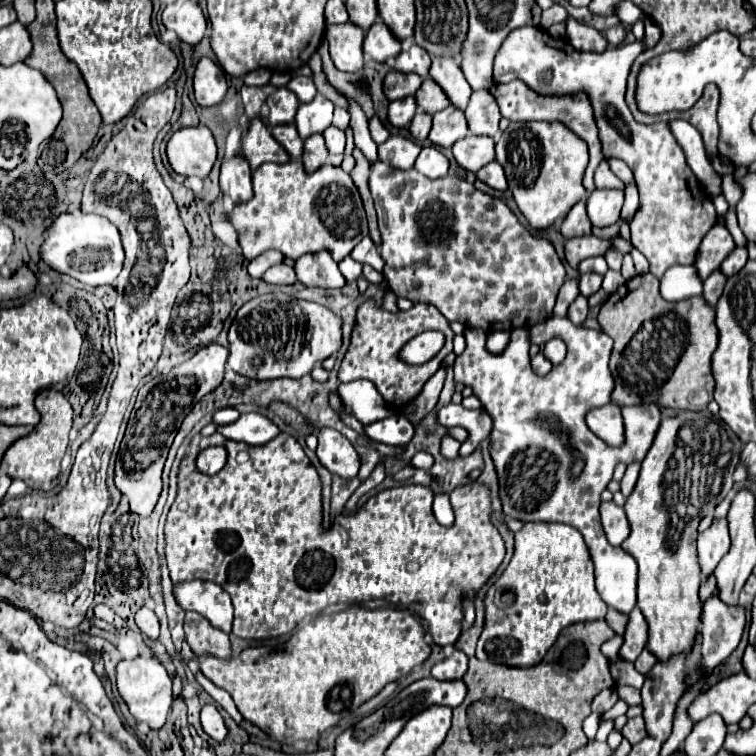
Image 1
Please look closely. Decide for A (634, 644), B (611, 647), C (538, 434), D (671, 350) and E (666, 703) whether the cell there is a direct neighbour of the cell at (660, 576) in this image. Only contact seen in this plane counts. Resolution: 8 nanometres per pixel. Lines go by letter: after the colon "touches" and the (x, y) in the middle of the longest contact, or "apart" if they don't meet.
A: touches (646, 624)
B: apart
C: touches (637, 571)
D: touches (688, 409)
E: touches (670, 657)

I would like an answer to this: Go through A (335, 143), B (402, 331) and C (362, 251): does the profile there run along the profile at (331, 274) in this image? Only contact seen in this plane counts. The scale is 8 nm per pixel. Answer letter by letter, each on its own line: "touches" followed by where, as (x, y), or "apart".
A: apart
B: apart
C: apart

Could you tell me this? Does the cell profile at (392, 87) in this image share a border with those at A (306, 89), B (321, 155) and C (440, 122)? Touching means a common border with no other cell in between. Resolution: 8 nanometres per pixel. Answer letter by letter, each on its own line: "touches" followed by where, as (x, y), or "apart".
A: apart
B: apart
C: apart

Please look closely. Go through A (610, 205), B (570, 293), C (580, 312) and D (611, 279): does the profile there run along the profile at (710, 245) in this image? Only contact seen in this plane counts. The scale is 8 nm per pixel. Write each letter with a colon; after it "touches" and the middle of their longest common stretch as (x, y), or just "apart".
A: apart
B: apart
C: apart
D: apart

